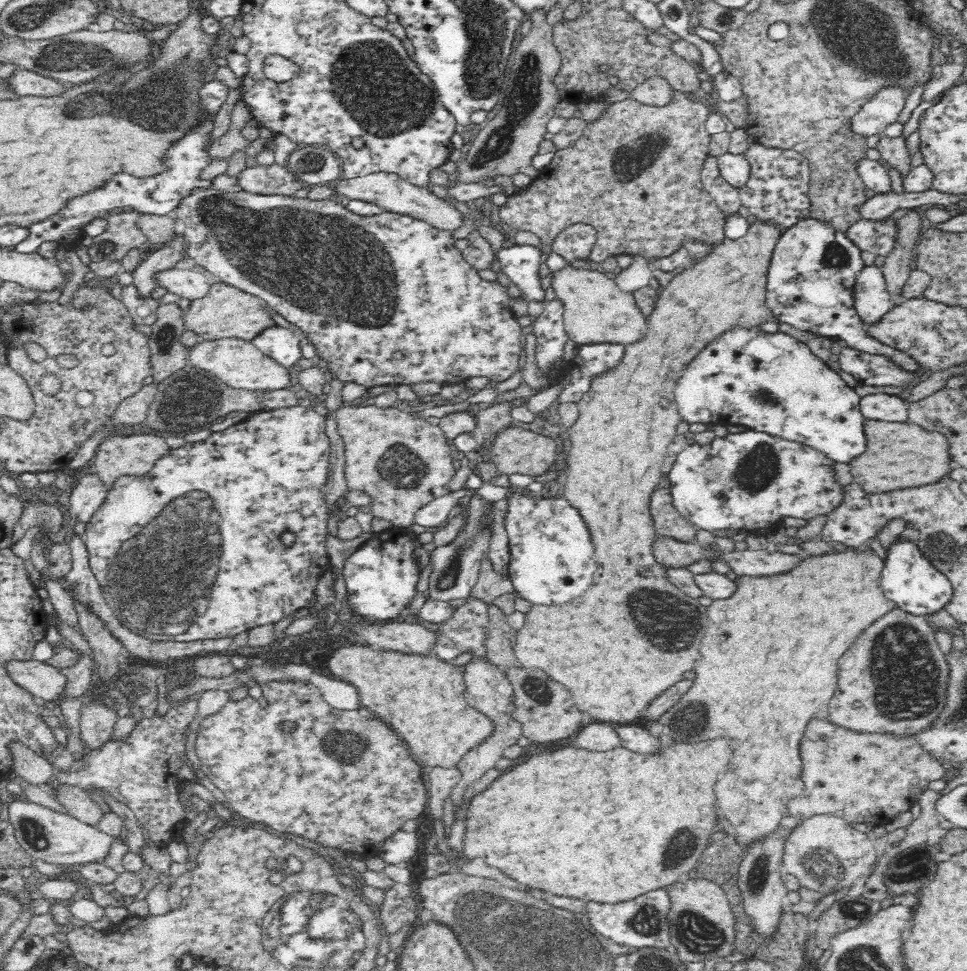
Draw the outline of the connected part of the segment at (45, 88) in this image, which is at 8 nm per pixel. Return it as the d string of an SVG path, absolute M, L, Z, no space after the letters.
M19 69L12 74L10 85L20 96L60 96L66 92L60 80L46 77L34 71Z

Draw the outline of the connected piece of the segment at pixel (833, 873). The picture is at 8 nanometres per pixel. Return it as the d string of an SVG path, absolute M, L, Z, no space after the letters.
M822 814L799 822L799 825L792 830L790 837L784 844L783 862L785 866L782 871L784 873L791 872L792 876L796 876L799 887L803 886L818 891L822 898L829 894L838 894L840 897L844 897L856 880L872 874L872 866L879 859L878 850L867 833L858 831L854 825L845 822L842 818Z

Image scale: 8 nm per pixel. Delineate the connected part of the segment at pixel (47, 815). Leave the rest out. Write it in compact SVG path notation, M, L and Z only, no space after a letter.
M20 797L11 798L8 806L9 822L14 827L20 846L35 859L74 870L79 865L104 863L110 856L112 844L118 839L83 824L70 814L60 814Z

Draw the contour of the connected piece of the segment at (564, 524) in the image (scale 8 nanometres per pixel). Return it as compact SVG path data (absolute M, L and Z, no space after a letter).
M513 490L505 497L508 510L506 510L506 518L503 518L503 527L508 534L511 555L507 575L517 596L536 606L562 606L586 594L586 590L594 584L598 562L596 562L596 548L592 542L590 528L576 507L562 495L551 499L528 492L516 493Z

